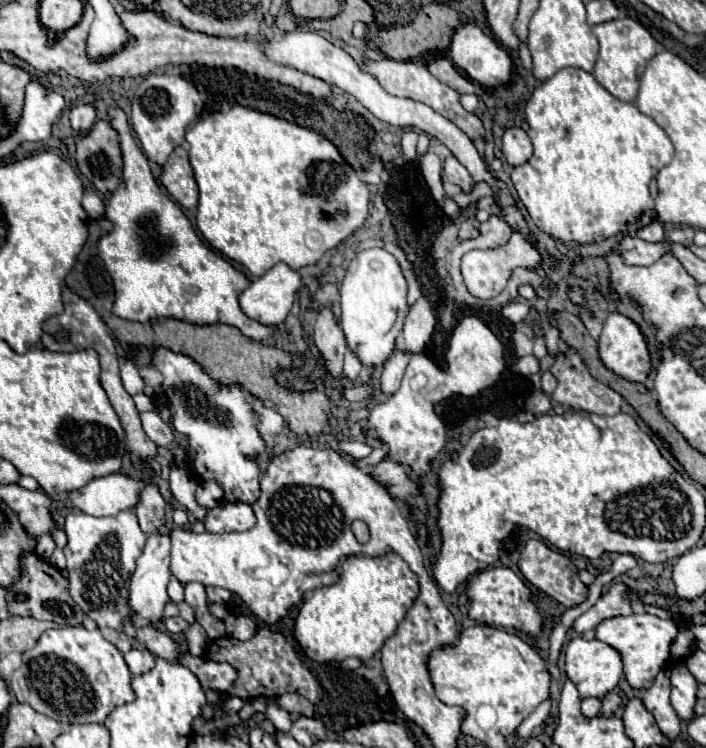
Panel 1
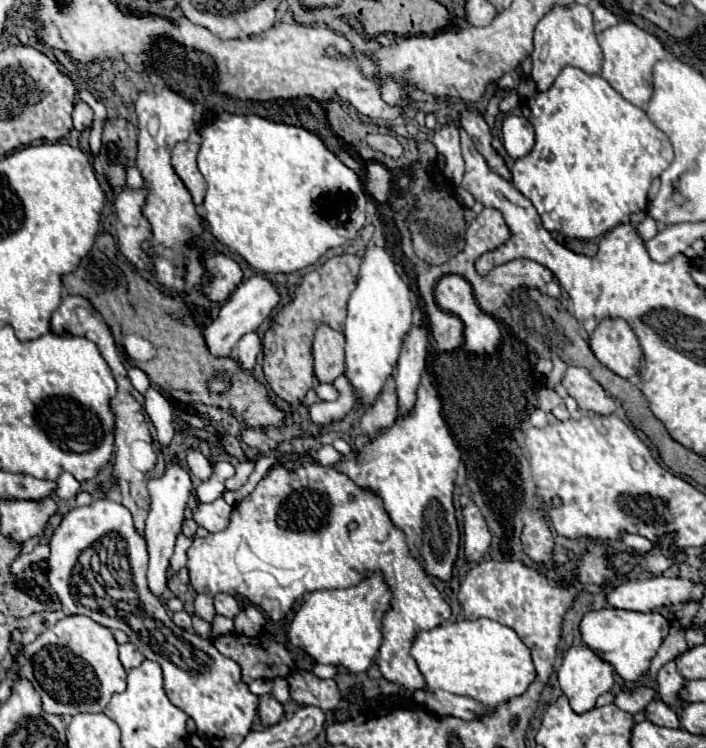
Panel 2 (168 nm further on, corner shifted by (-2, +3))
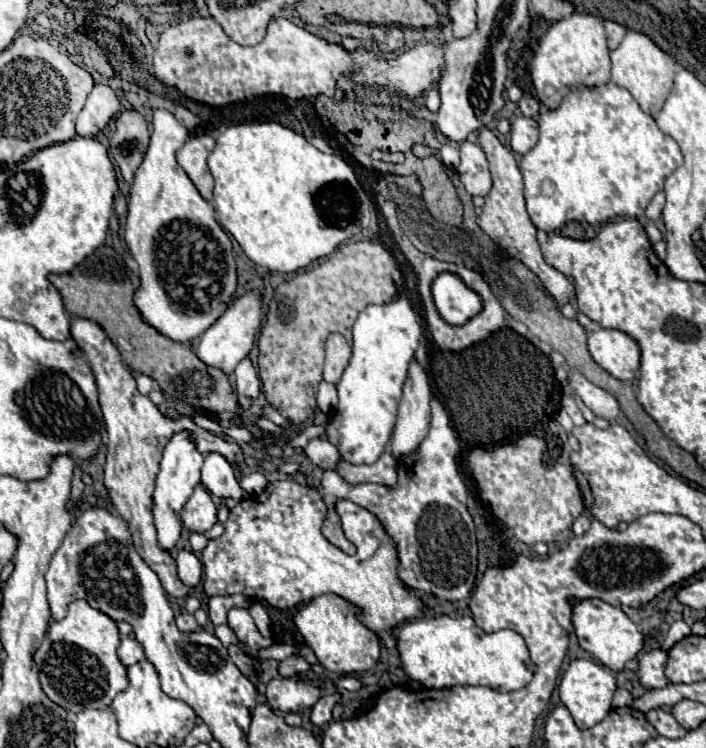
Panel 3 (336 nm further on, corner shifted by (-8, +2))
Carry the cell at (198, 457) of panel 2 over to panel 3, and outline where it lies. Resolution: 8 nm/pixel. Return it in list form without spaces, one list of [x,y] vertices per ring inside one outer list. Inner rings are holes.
[[[208,453],[202,467],[202,483],[216,497],[232,497],[242,501],[248,493],[238,485],[232,465],[220,453]]]

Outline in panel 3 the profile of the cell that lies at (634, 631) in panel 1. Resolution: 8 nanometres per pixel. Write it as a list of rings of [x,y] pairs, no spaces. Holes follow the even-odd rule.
[[[568,597],[568,603],[572,607],[572,625],[580,647],[594,655],[602,665],[606,665],[612,671],[622,671],[626,661],[634,659],[640,653],[644,637],[620,607],[614,607],[600,599],[576,599],[576,597]]]

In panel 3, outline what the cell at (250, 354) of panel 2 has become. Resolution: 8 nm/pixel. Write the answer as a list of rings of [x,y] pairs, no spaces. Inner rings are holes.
[[[246,357],[234,371],[236,375],[236,397],[242,409],[250,409],[252,401],[258,397],[260,393],[260,381],[258,381],[258,373],[252,365],[252,361]]]

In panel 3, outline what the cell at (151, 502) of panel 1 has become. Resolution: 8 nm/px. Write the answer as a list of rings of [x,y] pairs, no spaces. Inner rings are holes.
[[[72,319],[72,337],[74,341],[82,347],[90,369],[96,377],[96,387],[100,395],[100,409],[102,417],[106,423],[108,431],[108,455],[106,455],[106,465],[104,465],[104,487],[110,495],[110,501],[116,509],[116,513],[128,523],[130,535],[132,535],[132,545],[136,553],[146,561],[146,565],[160,577],[160,583],[170,597],[186,597],[188,587],[178,579],[176,573],[176,561],[170,551],[162,549],[156,537],[156,527],[154,527],[154,517],[152,517],[152,493],[154,493],[154,479],[158,473],[162,449],[168,443],[168,437],[172,433],[178,433],[180,429],[192,429],[196,437],[196,447],[200,449],[202,455],[216,451],[224,455],[232,465],[234,463],[244,463],[244,451],[240,449],[238,443],[224,441],[222,437],[194,425],[190,419],[180,419],[172,421],[166,415],[158,411],[158,407],[136,389],[136,381],[130,373],[130,369],[122,363],[118,349],[108,341],[106,333],[100,329],[100,325],[88,321],[88,319]]]

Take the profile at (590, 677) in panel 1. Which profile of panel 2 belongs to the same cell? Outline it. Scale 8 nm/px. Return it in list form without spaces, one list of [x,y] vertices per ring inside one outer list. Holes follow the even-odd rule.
[[[572,646],[566,652],[566,656],[562,660],[562,666],[558,670],[558,682],[560,682],[562,692],[568,696],[572,710],[582,714],[582,712],[588,712],[588,710],[594,708],[596,698],[600,694],[612,690],[612,686],[614,686],[614,666],[610,662],[602,660],[588,646]]]

